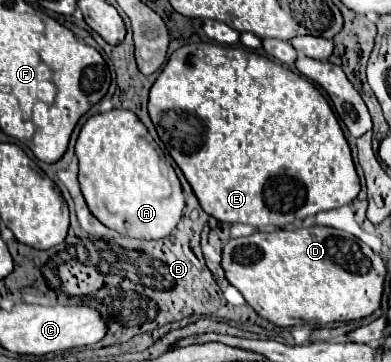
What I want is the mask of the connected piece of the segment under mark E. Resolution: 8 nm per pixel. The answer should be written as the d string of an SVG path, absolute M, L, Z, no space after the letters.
M190 43L190 45L182 45L180 49L176 49L170 55L170 59L166 61L166 65L162 67L160 75L156 77L156 81L150 89L148 113L158 131L158 137L162 139L168 153L172 155L176 165L182 169L186 181L190 183L200 207L210 217L214 217L222 223L248 223L252 227L268 227L268 225L284 227L294 221L304 221L306 217L312 217L320 211L348 205L350 201L356 199L356 195L360 191L360 181L358 181L358 175L354 169L350 147L344 139L344 133L340 129L336 115L332 113L332 109L330 109L328 101L322 97L322 93L308 79L300 77L298 73L294 73L286 67L280 67L278 63L274 63L268 57L252 53L246 47L226 47L226 45L218 45L218 43Z

